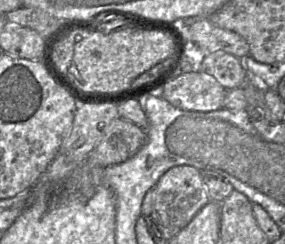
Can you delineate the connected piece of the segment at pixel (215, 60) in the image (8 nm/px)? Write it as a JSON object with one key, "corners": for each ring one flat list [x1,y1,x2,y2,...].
{"corners":[[225,52,202,53,200,72,211,75,227,90,242,87,248,79,242,59]]}

